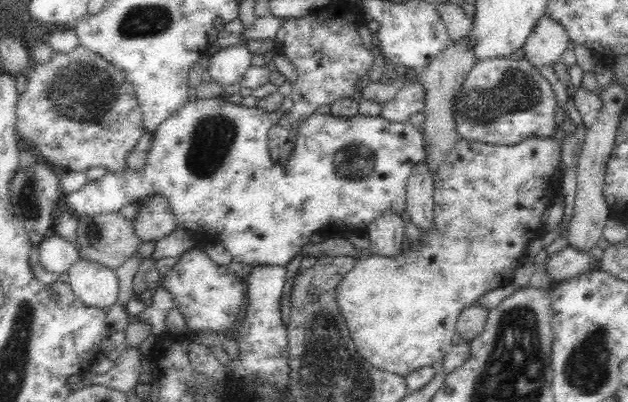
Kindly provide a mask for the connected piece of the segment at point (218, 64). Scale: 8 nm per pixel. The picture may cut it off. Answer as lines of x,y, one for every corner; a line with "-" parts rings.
246,43
216,48
207,67
208,80
217,80
223,87
239,82
250,66
251,57

